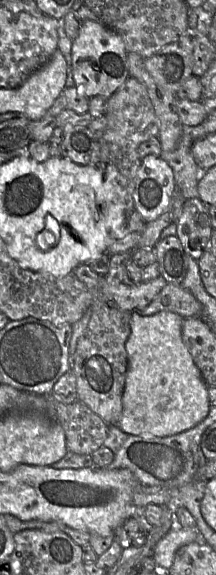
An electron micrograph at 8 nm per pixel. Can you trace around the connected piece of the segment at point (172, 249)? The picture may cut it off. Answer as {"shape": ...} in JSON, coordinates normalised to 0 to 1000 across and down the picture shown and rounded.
{"shape":[[[819,410],[745,414],[708,435],[722,440],[741,478],[773,492],[829,496],[856,483],[870,456],[838,419]]]}

